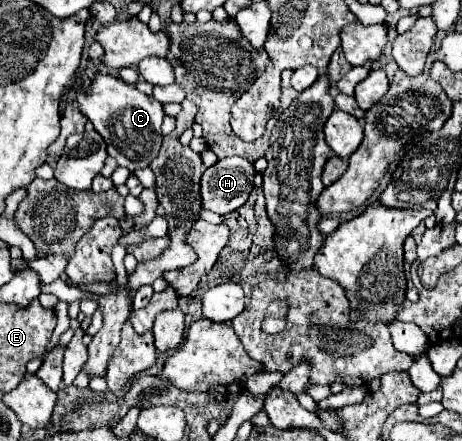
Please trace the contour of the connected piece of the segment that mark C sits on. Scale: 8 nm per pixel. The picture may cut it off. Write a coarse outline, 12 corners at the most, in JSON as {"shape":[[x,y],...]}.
{"shape":[[111,74],[77,92],[81,112],[129,170],[163,144],[163,104]]}

